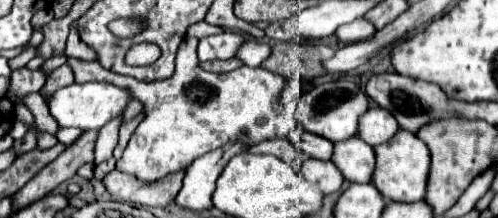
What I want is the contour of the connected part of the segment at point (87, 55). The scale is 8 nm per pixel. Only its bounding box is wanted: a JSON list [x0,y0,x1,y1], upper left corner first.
[66,21,96,61]

